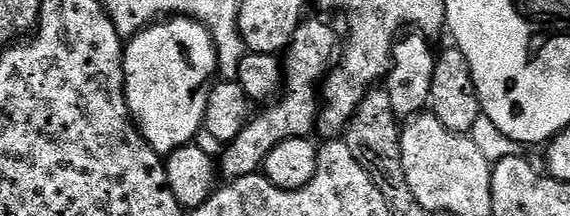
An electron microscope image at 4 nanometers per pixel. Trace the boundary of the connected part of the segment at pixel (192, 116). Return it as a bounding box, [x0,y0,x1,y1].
[125,16,218,155]

